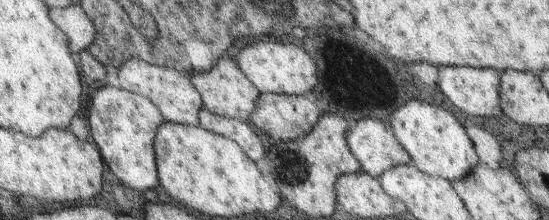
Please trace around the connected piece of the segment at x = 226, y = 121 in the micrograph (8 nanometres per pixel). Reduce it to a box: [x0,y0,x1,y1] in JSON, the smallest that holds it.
[200,107,267,165]

